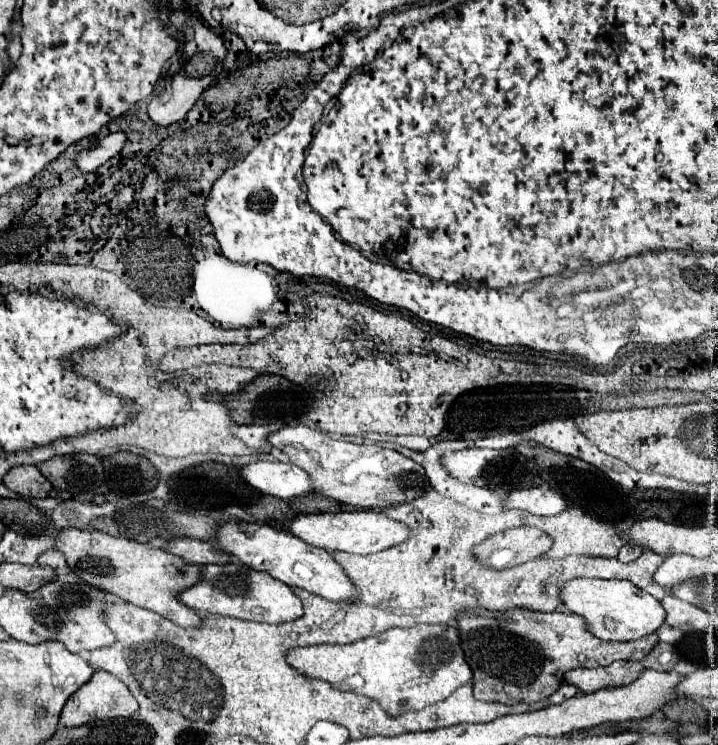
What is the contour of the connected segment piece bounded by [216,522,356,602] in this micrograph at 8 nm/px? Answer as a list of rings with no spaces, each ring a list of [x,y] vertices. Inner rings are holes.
[[[228,522],[218,528],[218,546],[236,556],[240,562],[250,566],[252,570],[260,570],[270,574],[272,578],[292,586],[292,588],[302,588],[306,592],[312,592],[316,596],[322,596],[332,602],[352,602],[356,600],[356,586],[354,582],[346,576],[344,568],[332,558],[330,552],[324,548],[316,548],[306,544],[304,540],[290,536],[282,530],[270,528],[270,526],[258,526],[258,524],[248,524],[248,522]]]

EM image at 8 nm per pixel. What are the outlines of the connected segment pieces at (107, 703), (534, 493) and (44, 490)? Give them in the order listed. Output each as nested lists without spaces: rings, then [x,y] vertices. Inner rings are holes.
[[[100,670],[100,672],[96,672],[96,676],[92,676],[92,680],[88,680],[88,684],[84,684],[84,688],[80,688],[80,692],[76,692],[76,696],[68,698],[68,704],[64,706],[64,710],[60,714],[60,724],[82,726],[92,720],[128,718],[128,716],[134,716],[136,712],[138,712],[138,702],[132,696],[132,692],[126,688],[126,684],[116,680],[112,674]]]
[[[538,486],[528,490],[512,490],[506,496],[506,508],[520,508],[536,516],[556,516],[568,508],[568,502],[554,490]]]
[[[32,466],[12,468],[12,472],[4,476],[4,486],[18,492],[20,496],[30,496],[30,498],[46,498],[52,492],[52,484],[42,476],[38,468]]]

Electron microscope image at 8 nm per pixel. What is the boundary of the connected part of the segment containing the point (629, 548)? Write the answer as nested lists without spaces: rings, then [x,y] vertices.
[[[624,544],[624,546],[620,548],[618,560],[620,560],[620,562],[632,562],[632,560],[636,560],[642,552],[644,552],[644,550],[642,550],[638,544]]]

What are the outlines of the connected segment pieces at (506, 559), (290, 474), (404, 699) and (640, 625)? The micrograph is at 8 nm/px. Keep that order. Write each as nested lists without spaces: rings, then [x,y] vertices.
[[[518,526],[484,540],[474,548],[474,554],[484,566],[500,570],[544,556],[552,544],[552,536],[540,528]]]
[[[258,460],[244,466],[240,472],[250,486],[276,498],[290,500],[314,492],[312,478],[296,464]]]
[[[454,624],[392,628],[346,646],[294,648],[286,654],[286,660],[310,678],[322,678],[340,690],[354,690],[374,698],[388,714],[420,710],[448,698],[456,688],[472,682],[472,670],[466,664],[460,634]]]
[[[576,578],[564,584],[562,602],[570,612],[580,614],[586,620],[588,628],[594,632],[594,636],[602,640],[636,640],[638,636],[656,632],[666,618],[666,610],[654,596],[626,580]]]

